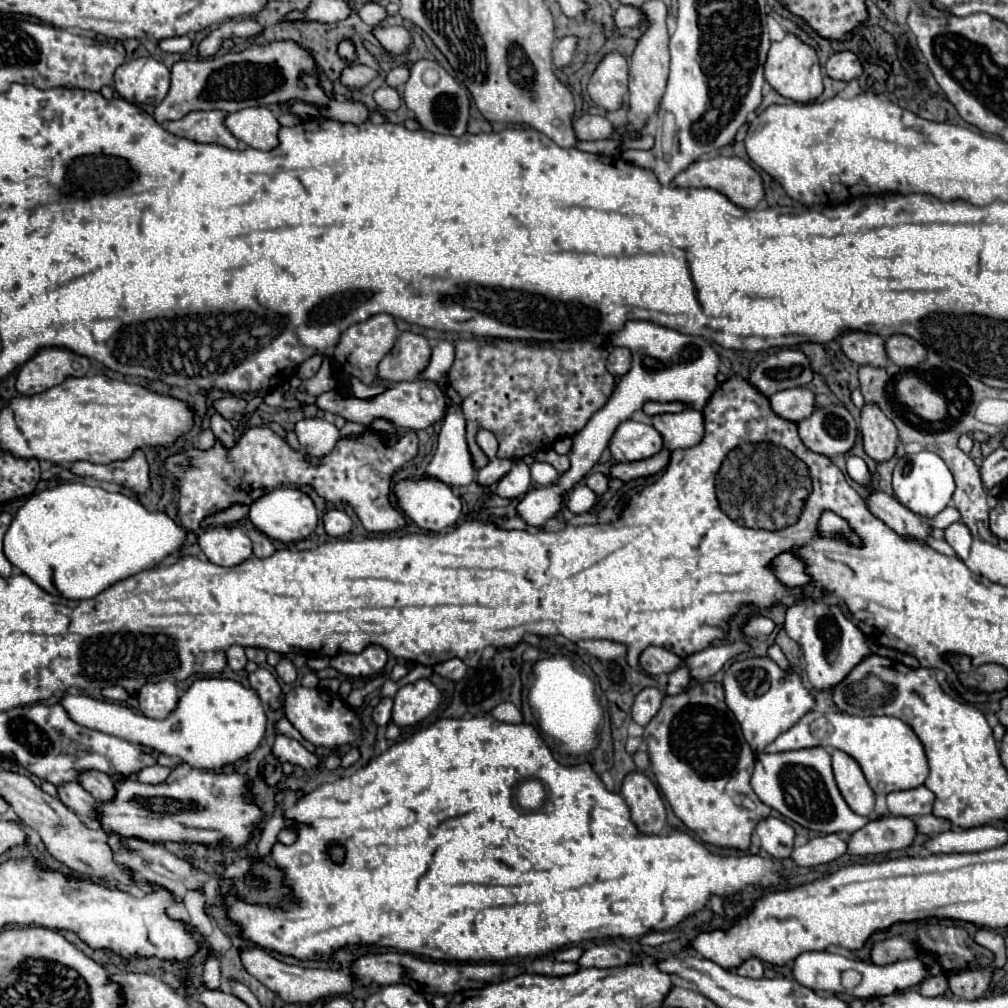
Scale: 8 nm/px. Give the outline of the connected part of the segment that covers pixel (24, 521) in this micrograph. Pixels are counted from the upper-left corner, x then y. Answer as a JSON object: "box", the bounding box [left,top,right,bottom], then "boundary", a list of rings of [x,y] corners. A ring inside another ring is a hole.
{"box":[5,482,187,600],"boundary":[[[67,482],[57,485],[57,488],[47,488],[33,494],[17,510],[5,534],[5,556],[45,592],[51,592],[53,578],[55,588],[65,598],[85,600],[97,596],[119,580],[125,580],[161,564],[171,552],[175,552],[185,542],[185,538],[187,530],[181,528],[165,512],[149,512],[141,502],[121,492],[107,492],[101,486],[89,486],[85,482]]]}

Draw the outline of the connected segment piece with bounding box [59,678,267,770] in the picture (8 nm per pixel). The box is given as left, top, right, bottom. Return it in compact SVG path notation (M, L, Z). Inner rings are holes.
M197 678L179 698L177 708L163 720L153 720L117 702L95 700L83 694L65 694L59 704L85 728L159 750L167 756L177 756L197 770L219 770L225 764L245 758L259 746L267 726L265 710L257 692L227 678ZM175 724L179 724L179 730L173 728Z

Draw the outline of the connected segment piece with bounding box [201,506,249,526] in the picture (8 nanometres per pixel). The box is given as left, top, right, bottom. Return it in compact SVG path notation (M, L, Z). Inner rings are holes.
M231 506L229 510L223 510L221 514L213 514L213 518L207 518L201 522L201 526L219 526L219 524L233 524L239 518L247 516L249 506Z

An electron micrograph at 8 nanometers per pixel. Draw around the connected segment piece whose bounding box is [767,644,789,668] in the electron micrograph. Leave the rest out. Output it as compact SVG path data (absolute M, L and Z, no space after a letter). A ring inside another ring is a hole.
M771 644L769 648L767 648L767 656L771 658L771 660L775 660L781 668L789 668L789 662L787 662L787 658L783 656L783 652L781 652L781 648L777 646L777 644Z

